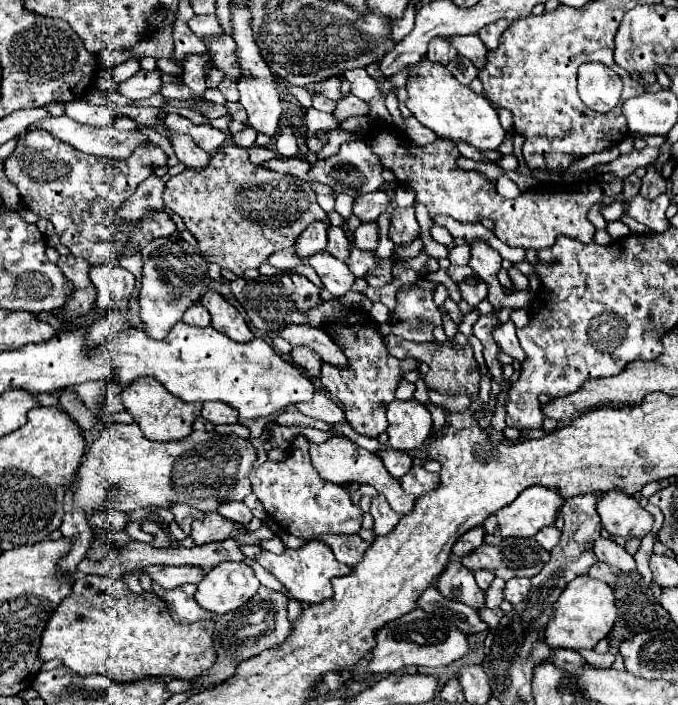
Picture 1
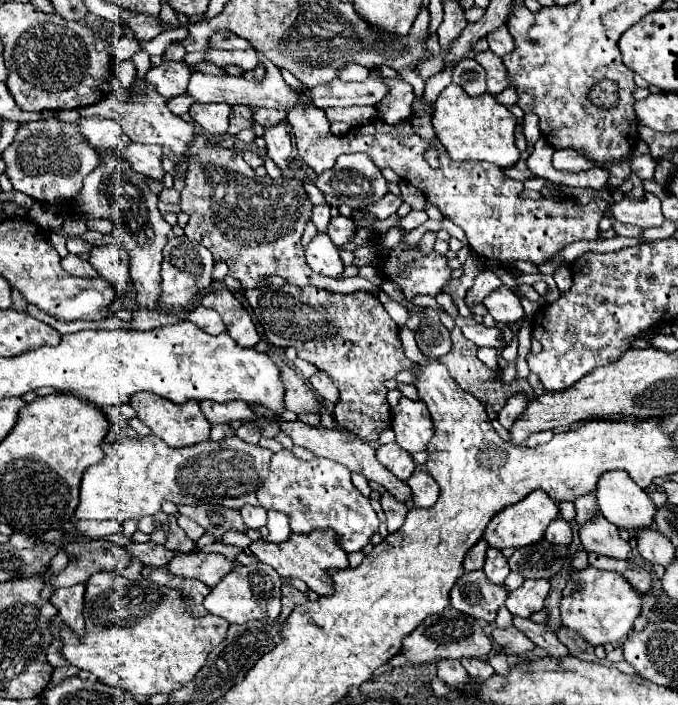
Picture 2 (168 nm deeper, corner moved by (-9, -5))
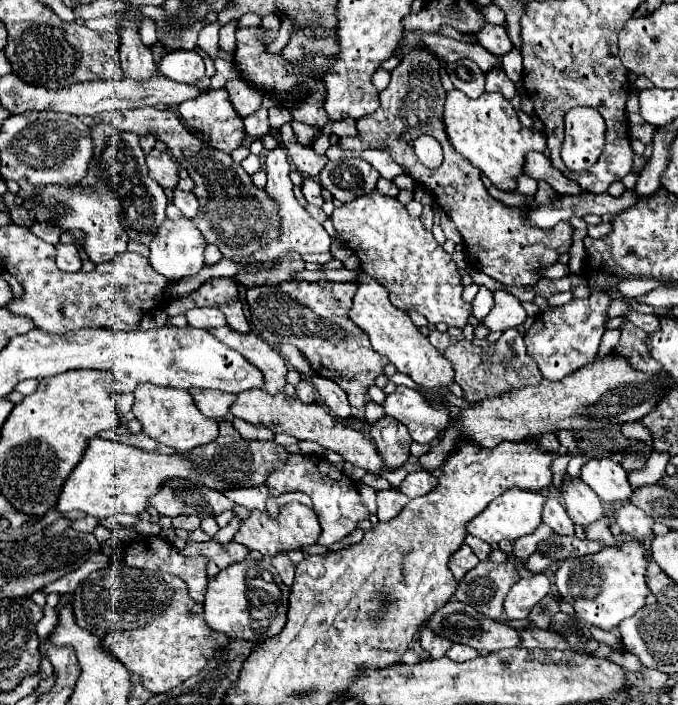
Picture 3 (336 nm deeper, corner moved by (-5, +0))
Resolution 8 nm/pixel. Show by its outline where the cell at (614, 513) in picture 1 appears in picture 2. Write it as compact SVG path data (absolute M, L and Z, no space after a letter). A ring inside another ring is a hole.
M625 471L603 473L595 491L601 513L619 529L637 531L651 525L657 511L655 503Z

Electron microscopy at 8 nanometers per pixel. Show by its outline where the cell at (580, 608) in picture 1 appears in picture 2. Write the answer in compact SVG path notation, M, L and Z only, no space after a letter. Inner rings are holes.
M585 567L569 575L569 583L561 597L561 621L565 627L575 629L591 645L619 643L633 629L633 621L641 613L641 595L617 571L603 571Z

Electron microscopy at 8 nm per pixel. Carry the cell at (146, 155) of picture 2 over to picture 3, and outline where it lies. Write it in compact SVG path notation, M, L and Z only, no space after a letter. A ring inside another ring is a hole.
M153 148L147 154L147 168L149 168L149 176L153 176L153 180L157 180L163 188L175 190L175 186L179 182L177 164L173 162L173 158L167 152Z

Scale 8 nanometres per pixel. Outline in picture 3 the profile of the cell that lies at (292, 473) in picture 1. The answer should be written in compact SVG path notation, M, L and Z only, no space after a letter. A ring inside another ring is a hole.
M289 454L287 460L281 462L277 470L273 470L273 474L269 474L265 486L271 494L269 498L279 498L285 492L305 492L311 496L313 510L317 512L322 528L317 544L322 546L331 546L339 542L341 538L357 530L361 520L369 520L371 516L371 512L367 510L367 506L359 496L355 482L349 476L345 476L343 470L339 470L335 464L327 460L317 460L303 454Z

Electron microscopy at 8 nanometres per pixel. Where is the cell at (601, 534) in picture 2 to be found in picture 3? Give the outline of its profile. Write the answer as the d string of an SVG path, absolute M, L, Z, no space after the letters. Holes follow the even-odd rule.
M565 476L563 500L565 500L565 508L573 524L579 524L583 528L605 516L605 508L601 500L597 500L595 492L581 480L571 482L569 476Z

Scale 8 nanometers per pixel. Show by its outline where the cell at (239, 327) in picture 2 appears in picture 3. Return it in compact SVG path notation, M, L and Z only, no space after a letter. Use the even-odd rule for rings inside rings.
M211 278L203 282L195 292L175 298L167 306L169 316L185 314L195 306L215 306L227 316L227 324L241 334L249 332L249 322L243 314L243 306L237 294L237 284L233 278Z

